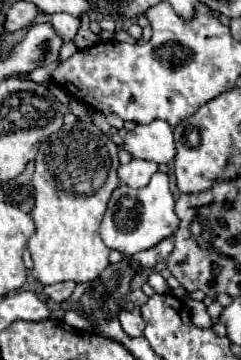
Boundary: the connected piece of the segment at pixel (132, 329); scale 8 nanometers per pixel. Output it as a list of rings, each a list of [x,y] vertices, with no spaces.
[[[122,310],[122,312],[118,314],[118,318],[120,318],[120,324],[122,324],[122,328],[124,328],[124,332],[126,332],[128,336],[142,336],[146,322],[142,320],[140,314],[130,312],[130,310]]]

